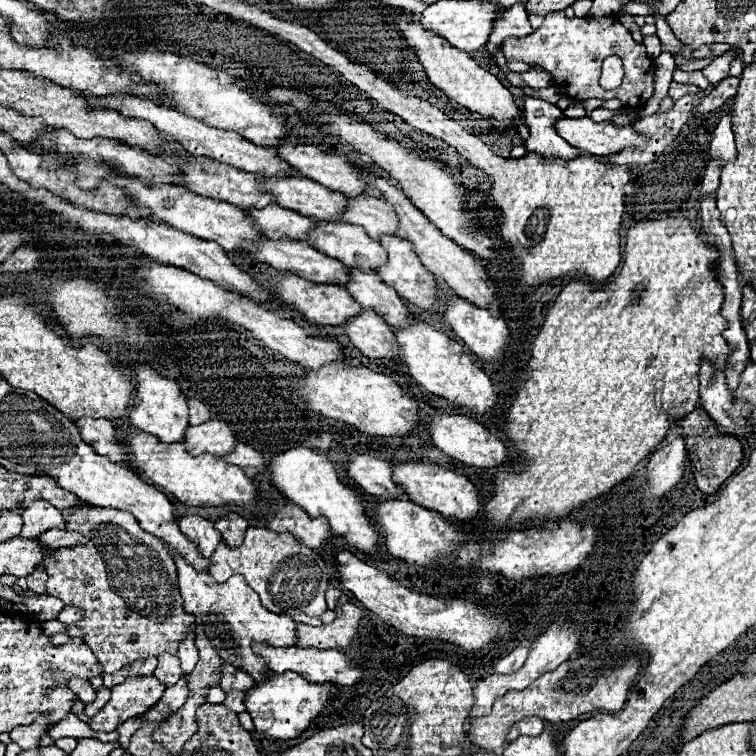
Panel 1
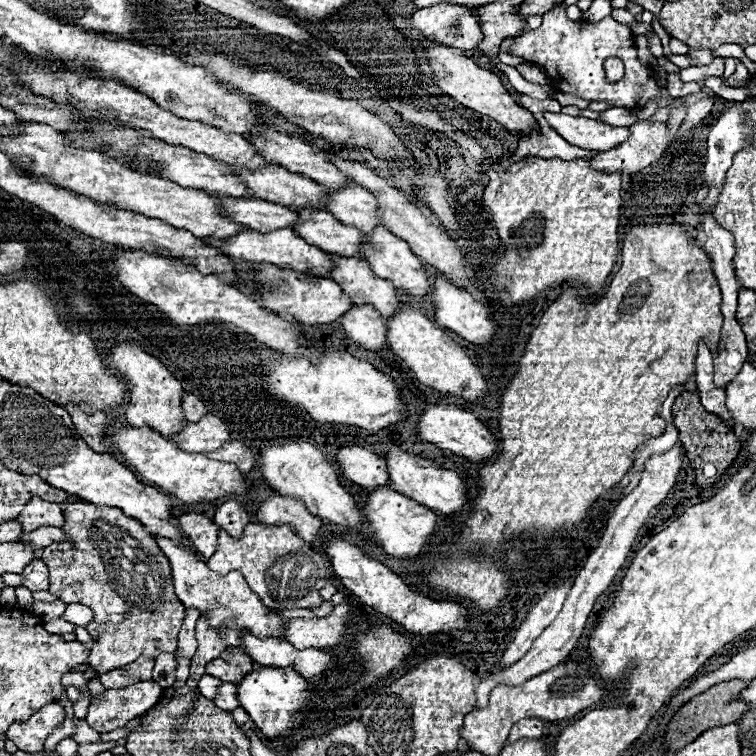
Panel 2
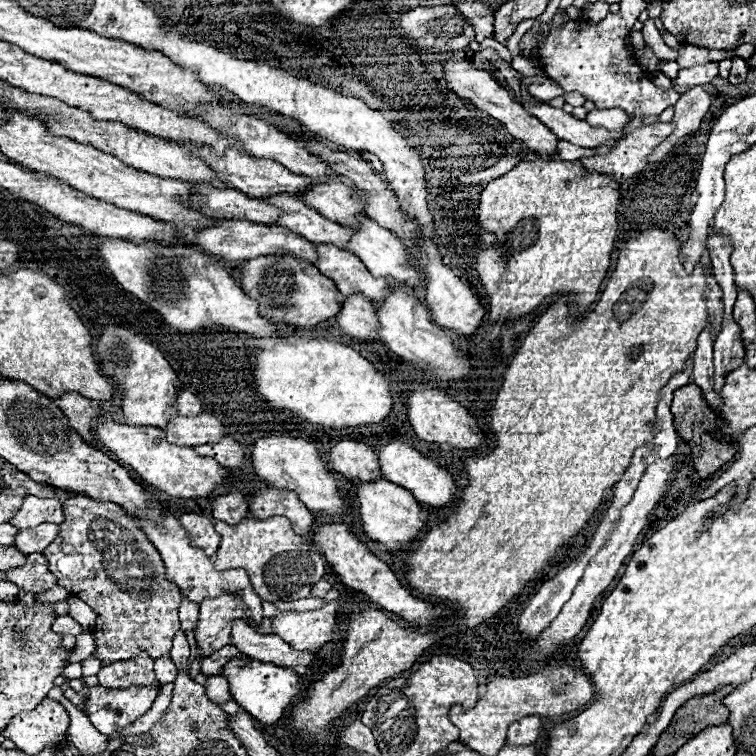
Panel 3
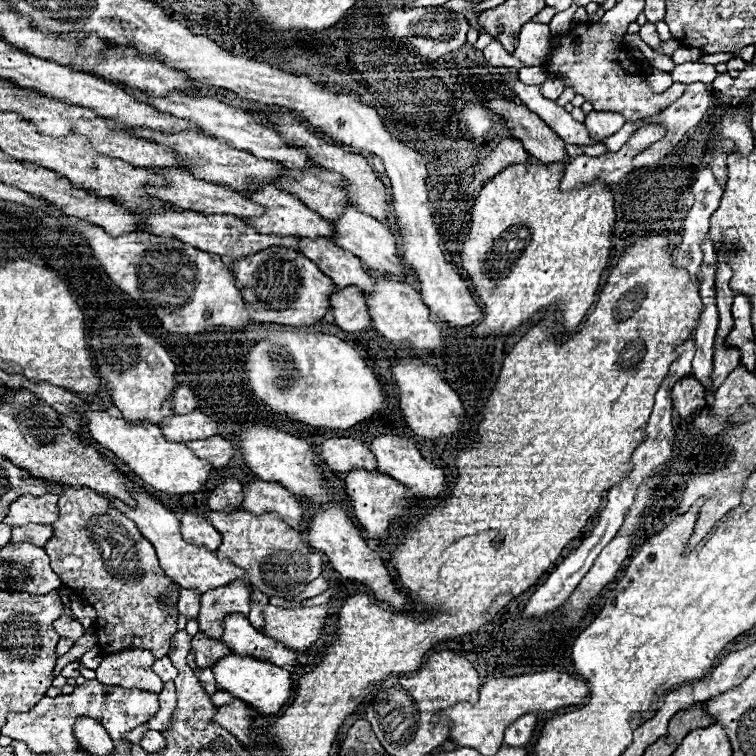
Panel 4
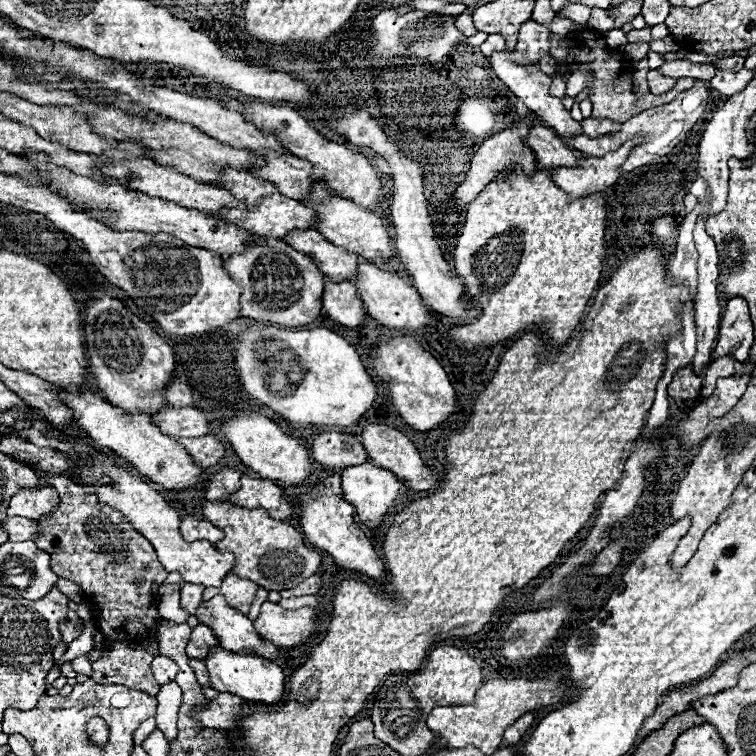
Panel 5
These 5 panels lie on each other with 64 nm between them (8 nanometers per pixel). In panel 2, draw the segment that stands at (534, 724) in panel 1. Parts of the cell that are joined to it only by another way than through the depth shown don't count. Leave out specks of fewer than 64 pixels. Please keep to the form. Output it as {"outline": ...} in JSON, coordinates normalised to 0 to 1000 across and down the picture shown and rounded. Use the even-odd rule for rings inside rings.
{"outline":[[[693,950],[677,960],[672,981],[683,981],[690,976],[712,979],[717,974],[717,963],[720,963],[720,955],[714,950]]]}

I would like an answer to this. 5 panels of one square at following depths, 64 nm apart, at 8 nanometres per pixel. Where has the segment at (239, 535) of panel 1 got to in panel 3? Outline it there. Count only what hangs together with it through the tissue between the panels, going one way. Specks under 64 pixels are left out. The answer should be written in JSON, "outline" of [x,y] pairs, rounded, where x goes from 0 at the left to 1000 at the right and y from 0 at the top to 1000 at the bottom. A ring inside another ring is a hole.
{"outline":[[[307,646],[304,651],[291,653],[280,661],[280,675],[283,675],[286,688],[312,693],[312,688],[317,688],[328,680],[328,667],[323,661],[323,653]]]}

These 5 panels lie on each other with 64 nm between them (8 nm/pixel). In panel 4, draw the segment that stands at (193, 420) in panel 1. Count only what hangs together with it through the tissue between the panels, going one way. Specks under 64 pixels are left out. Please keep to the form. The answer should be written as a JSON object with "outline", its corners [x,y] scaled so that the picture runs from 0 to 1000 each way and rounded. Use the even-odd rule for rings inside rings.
{"outline":[[[238,508],[235,513],[230,513],[230,526],[228,526],[228,537],[233,545],[243,548],[243,545],[251,545],[251,542],[259,542],[262,532],[257,526],[257,521],[251,519],[249,511]]]}

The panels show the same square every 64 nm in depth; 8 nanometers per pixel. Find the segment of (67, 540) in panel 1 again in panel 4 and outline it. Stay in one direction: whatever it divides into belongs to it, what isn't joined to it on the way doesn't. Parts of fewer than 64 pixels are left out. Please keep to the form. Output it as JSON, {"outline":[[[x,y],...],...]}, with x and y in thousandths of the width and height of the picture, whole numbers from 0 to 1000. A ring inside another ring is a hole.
{"outline":[[[32,693],[16,696],[16,717],[42,717],[48,722],[58,722],[58,714],[69,709],[69,696],[63,693]]]}

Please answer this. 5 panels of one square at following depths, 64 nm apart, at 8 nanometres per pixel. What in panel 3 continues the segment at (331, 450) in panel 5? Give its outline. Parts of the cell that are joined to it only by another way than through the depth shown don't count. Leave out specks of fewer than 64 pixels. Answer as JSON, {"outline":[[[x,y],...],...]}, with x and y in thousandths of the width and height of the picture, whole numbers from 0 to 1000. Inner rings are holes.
{"outline":[[[450,582],[434,601],[437,616],[458,630],[458,632],[476,632],[476,635],[497,635],[503,632],[503,616],[497,598],[471,582]]]}

